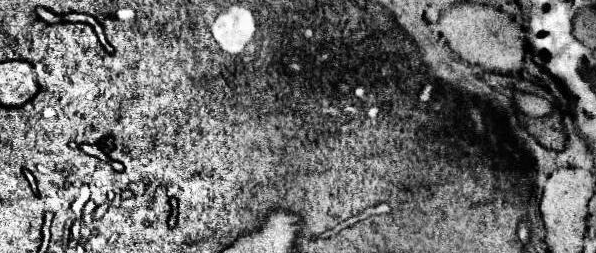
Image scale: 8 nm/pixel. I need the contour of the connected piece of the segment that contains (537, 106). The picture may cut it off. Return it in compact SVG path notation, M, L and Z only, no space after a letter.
M516 93L516 103L528 117L548 117L554 111L554 105L538 95L524 95Z

